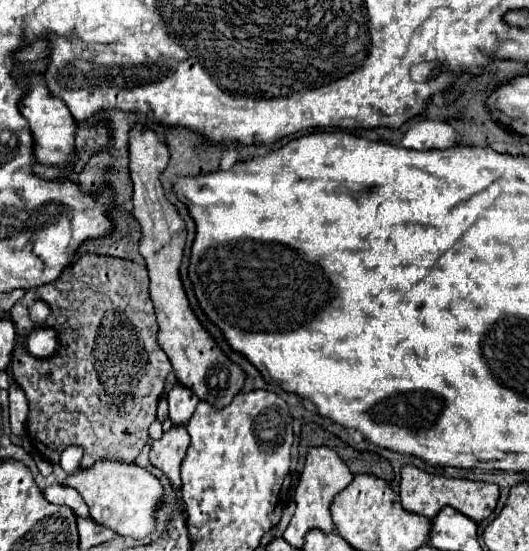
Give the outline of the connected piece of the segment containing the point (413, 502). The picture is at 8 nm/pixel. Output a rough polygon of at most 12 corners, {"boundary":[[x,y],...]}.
{"boundary":[[402,469],[402,507],[434,519],[450,505],[480,523],[498,485]]}

